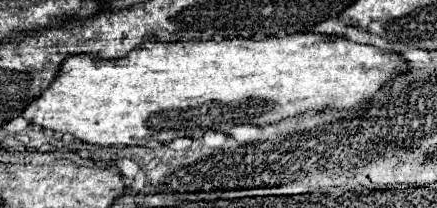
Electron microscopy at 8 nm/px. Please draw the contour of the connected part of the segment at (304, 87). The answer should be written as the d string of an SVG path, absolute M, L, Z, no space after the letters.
M297 33L297 35L285 35L285 37L267 37L261 41L253 41L243 37L234 37L233 39L224 39L222 41L207 40L199 43L196 40L179 41L179 43L143 43L139 49L133 49L131 53L127 53L121 59L101 59L101 57L91 57L91 55L71 55L67 57L61 67L59 73L55 77L55 81L37 97L37 101L31 101L31 105L27 105L23 109L23 117L33 123L39 125L43 129L51 129L55 133L69 133L75 139L88 143L89 145L147 145L147 143L167 143L173 141L177 137L203 137L205 131L221 131L221 133L229 133L231 127L241 125L241 123L253 123L253 125L265 125L265 123L275 123L281 121L285 117L293 117L293 115L303 115L303 113L313 113L313 111L339 111L339 109L351 109L367 99L371 99L387 81L393 81L393 77L397 77L401 71L405 71L407 63L403 61L401 55L393 53L393 51L381 51L377 47L371 45L361 45L361 43L353 43L345 37L327 37L327 35L315 35L315 33Z

